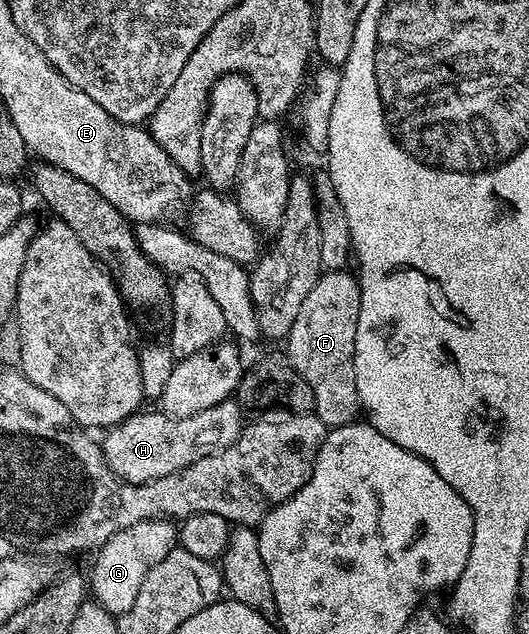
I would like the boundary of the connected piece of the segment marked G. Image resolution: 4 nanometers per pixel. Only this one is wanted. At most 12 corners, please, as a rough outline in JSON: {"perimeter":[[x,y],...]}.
{"perimeter":[[166,518],[97,549],[88,588],[117,618],[178,544]]}

